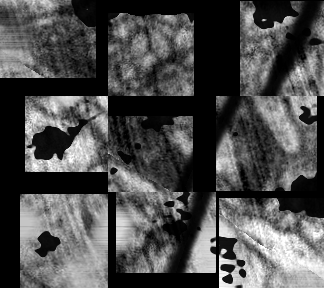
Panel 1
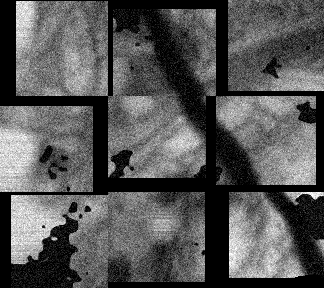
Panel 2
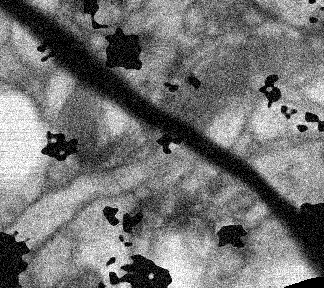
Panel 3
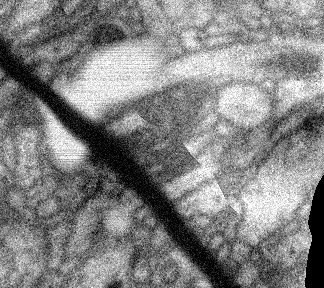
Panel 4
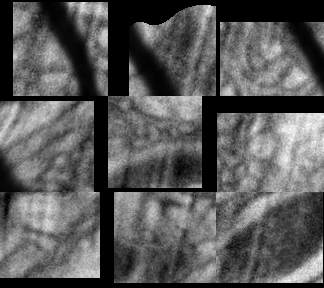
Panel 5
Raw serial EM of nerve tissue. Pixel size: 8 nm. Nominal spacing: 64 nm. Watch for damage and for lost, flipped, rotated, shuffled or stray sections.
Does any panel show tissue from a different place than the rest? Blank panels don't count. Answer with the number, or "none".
none

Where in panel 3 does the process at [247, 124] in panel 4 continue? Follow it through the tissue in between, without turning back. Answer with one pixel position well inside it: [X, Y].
[275, 120]

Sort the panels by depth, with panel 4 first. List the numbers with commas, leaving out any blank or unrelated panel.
4, 5, 2, 1, 3

